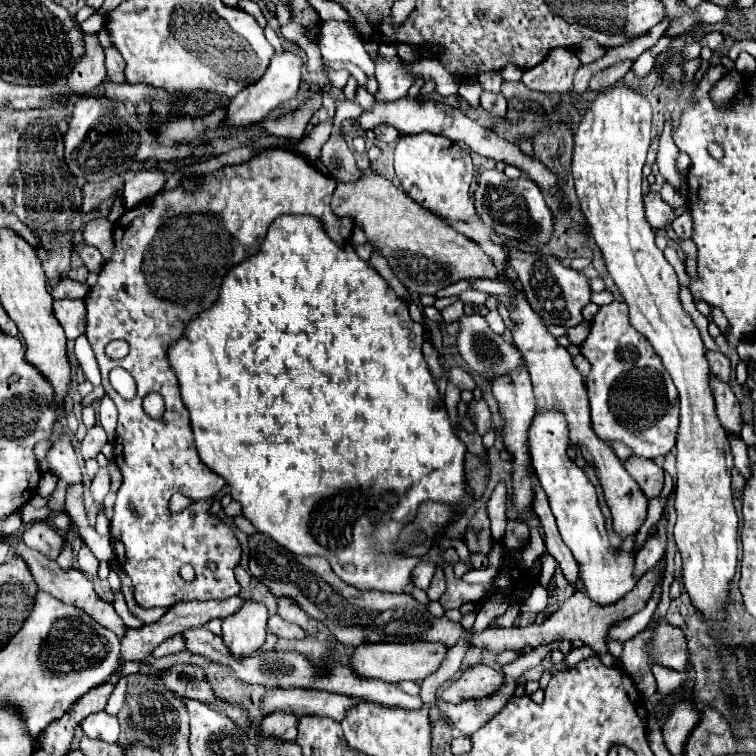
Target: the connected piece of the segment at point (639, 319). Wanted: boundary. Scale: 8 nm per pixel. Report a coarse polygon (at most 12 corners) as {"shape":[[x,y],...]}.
{"shape":[[601,92],[575,134],[589,234],[679,392],[675,544],[747,712],[727,636],[733,454],[707,348],[645,220],[651,106]]}

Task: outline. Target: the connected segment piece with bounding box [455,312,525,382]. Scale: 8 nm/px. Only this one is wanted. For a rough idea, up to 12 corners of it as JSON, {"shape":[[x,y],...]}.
{"shape":[[461,314],[457,352],[493,382],[525,360],[485,316]]}

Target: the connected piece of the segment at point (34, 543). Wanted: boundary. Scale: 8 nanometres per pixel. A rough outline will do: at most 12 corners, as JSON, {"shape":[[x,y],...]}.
{"shape":[[49,524],[25,528],[23,542],[57,558],[63,536]]}

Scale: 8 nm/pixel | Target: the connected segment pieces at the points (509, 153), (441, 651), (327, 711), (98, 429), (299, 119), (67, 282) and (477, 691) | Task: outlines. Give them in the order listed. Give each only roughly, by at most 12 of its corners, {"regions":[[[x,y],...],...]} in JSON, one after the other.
{"regions":[[[425,98],[375,102],[359,128],[433,132],[485,158],[515,164],[549,194],[557,178],[519,146]],[[439,642],[361,644],[359,676],[425,680],[447,654]],[[275,688],[263,714],[289,710],[343,720],[359,698],[325,690]],[[103,426],[89,428],[81,442],[83,460],[95,458],[107,442]],[[321,94],[305,102],[293,116],[265,124],[269,134],[303,138],[309,118],[321,106]],[[61,278],[51,296],[61,298],[85,298],[85,284]],[[471,666],[441,692],[459,704],[495,694],[505,682],[501,670]]]}

